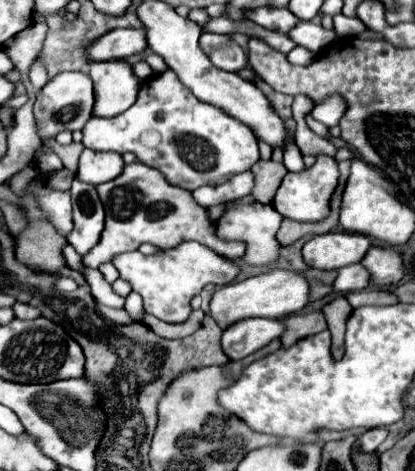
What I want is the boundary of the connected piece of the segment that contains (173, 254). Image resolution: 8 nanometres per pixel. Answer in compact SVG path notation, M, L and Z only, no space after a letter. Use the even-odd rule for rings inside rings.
M183 242L177 248L161 250L159 254L153 256L143 256L141 252L121 254L113 260L113 264L119 270L121 278L131 284L133 292L141 294L145 312L171 324L185 322L189 318L191 314L189 302L205 288L205 284L217 284L217 286L229 284L235 280L239 272L239 268L231 260L221 258L213 250L195 242Z

